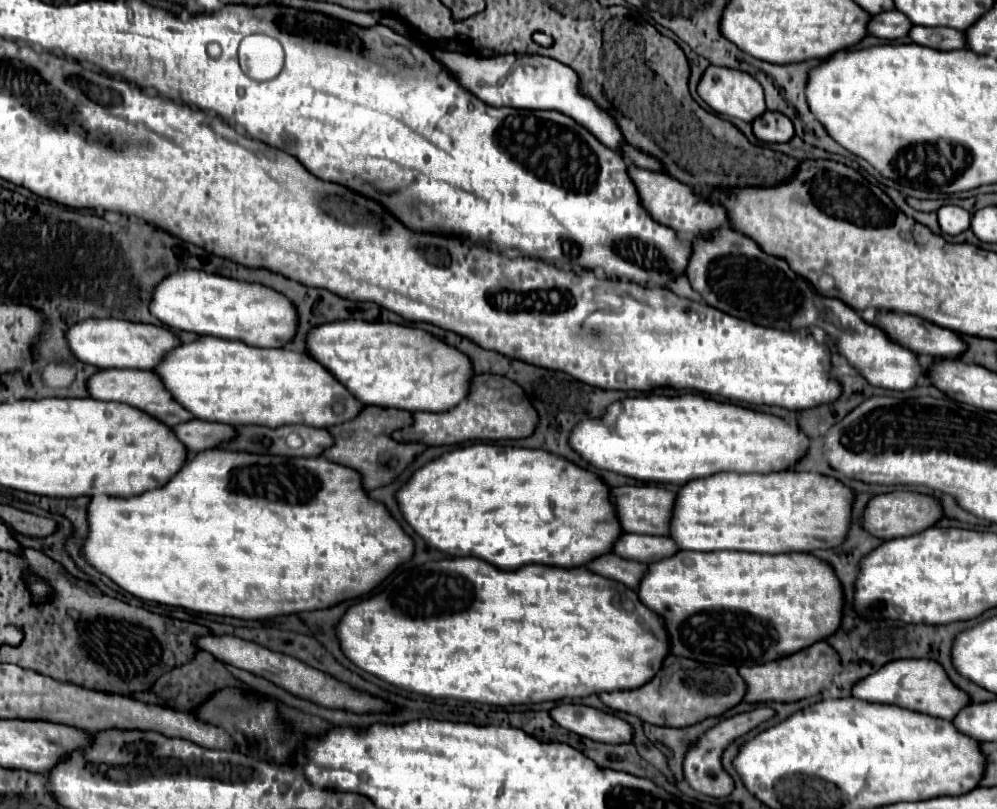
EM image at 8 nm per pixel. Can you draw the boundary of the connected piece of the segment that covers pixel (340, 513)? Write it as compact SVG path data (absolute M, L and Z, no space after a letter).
M204 450L198 452L190 462L182 466L164 486L146 490L138 496L116 498L116 496L92 496L86 506L88 532L80 546L82 558L100 574L108 576L122 590L134 594L136 598L160 602L166 606L180 606L192 612L232 616L242 620L274 618L280 614L296 614L306 610L320 610L334 606L348 598L358 598L378 586L400 562L406 562L414 552L414 542L404 534L400 524L388 514L388 510L366 496L362 490L360 474L352 468L328 462L324 456L318 458L282 458L282 456L258 456L228 450Z

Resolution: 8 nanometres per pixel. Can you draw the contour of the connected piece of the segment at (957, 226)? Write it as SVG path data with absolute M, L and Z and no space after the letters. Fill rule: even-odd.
M942 206L936 214L938 214L938 224L944 234L956 236L970 228L970 214L960 206Z

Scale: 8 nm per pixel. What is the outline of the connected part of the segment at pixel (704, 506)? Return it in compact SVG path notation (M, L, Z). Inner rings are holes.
M718 472L708 478L686 482L674 498L670 516L670 538L680 550L744 550L760 554L810 552L818 548L838 546L850 522L852 490L840 480L814 472L770 472L770 474L738 474Z

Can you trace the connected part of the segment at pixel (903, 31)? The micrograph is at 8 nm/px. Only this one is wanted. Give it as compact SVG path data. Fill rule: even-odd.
M898 10L880 12L872 16L868 22L868 34L876 38L886 38L886 40L904 38L910 28L912 28L912 22Z

